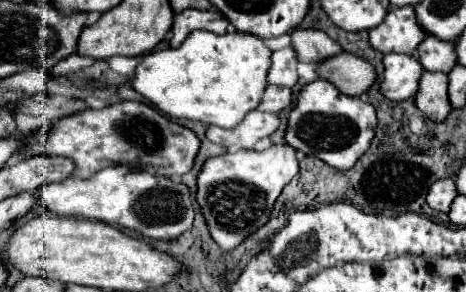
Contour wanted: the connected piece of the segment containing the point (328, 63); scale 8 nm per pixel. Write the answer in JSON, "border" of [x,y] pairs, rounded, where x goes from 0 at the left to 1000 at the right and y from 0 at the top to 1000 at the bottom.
{"border":[[[730,178],[712,199],[682,212],[678,253],[691,274],[712,281],[734,322],[747,329],[781,322],[807,274],[807,247],[794,212],[747,178]]]}

